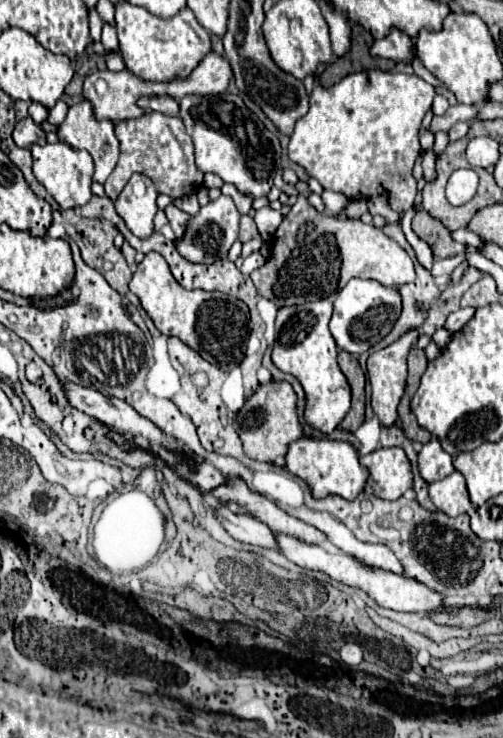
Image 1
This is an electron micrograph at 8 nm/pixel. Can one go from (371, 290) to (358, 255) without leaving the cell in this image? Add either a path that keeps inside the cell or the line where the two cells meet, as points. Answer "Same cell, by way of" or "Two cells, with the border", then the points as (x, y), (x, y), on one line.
Two cells, with the border (333, 297), (354, 278), (372, 279), (385, 287), (398, 288)

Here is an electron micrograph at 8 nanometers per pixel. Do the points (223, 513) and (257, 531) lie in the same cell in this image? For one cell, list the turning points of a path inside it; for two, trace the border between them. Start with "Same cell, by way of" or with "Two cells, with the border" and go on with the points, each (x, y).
Same cell, by way of (240, 521)

